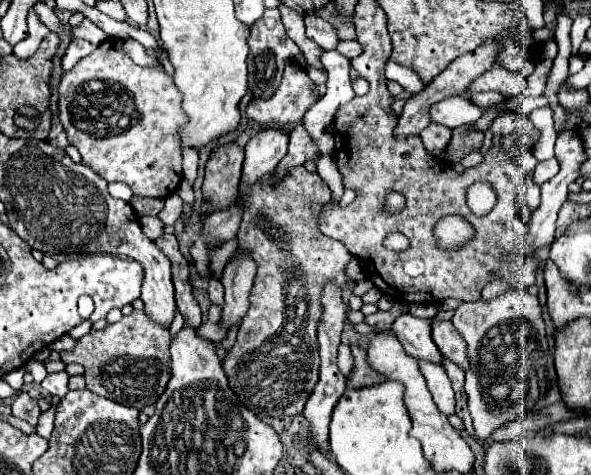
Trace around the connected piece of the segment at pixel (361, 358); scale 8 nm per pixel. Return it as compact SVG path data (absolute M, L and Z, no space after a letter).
M352 346L352 356L354 356L354 372L348 378L348 386L350 388L360 388L360 386L372 386L372 384L380 384L386 380L386 376L374 372L374 368L370 368L368 360L366 360L366 350Z

